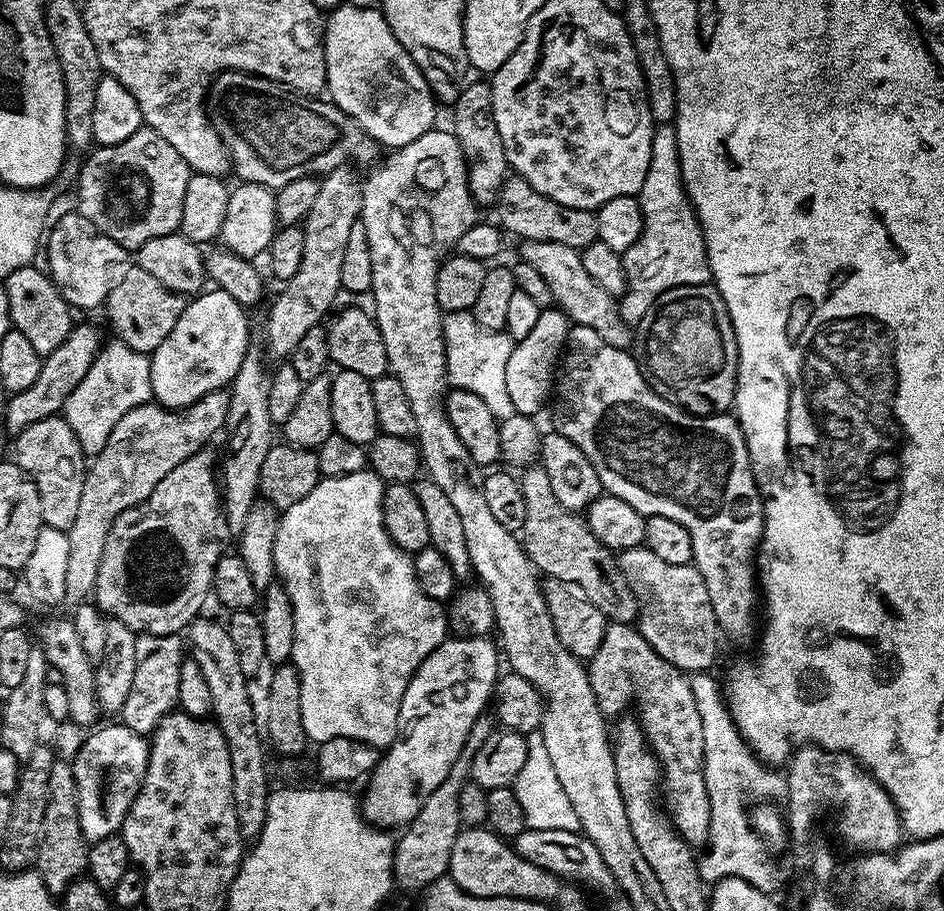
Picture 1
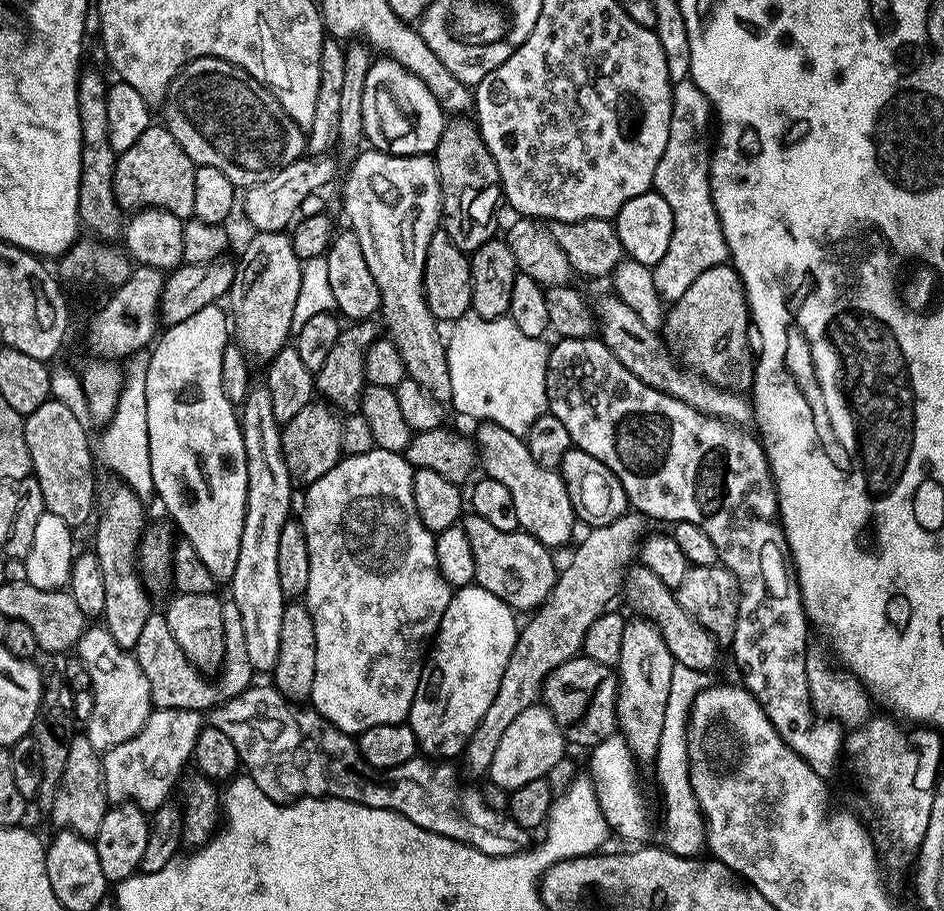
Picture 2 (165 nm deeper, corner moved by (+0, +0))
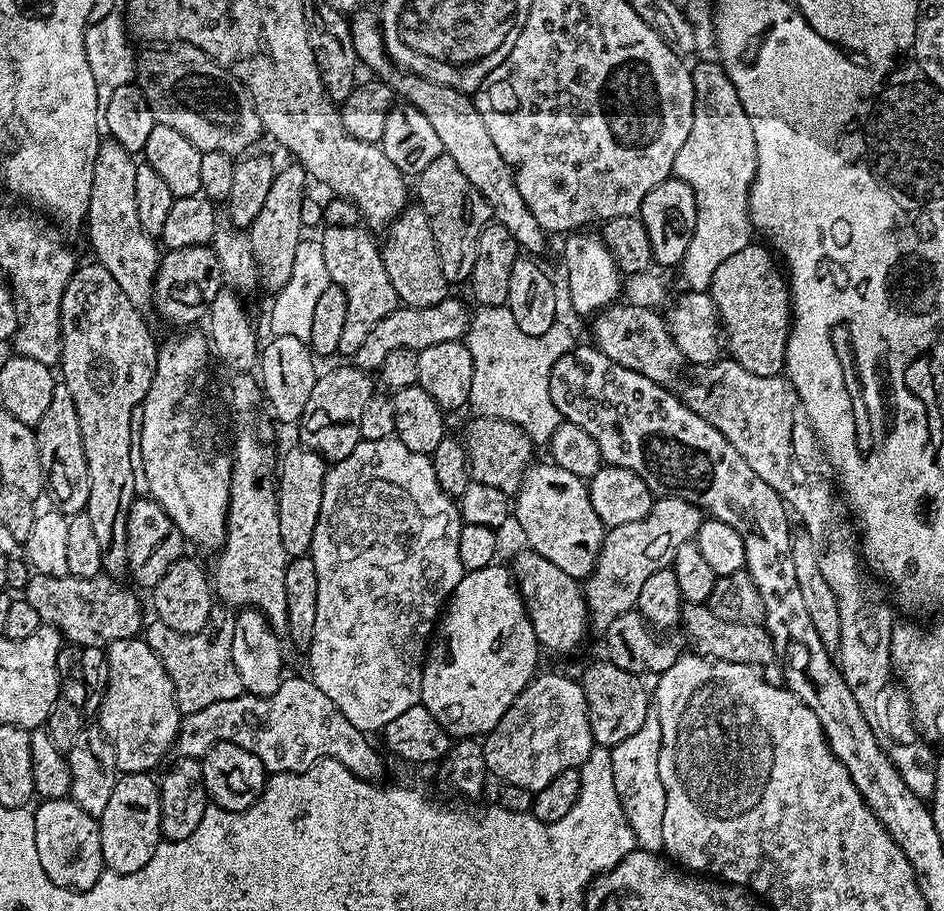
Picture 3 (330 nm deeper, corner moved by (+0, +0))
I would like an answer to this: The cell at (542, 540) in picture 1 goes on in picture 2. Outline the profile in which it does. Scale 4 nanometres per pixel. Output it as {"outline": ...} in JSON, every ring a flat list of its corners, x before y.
{"outline":[[633,563,626,572,626,583,622,589,623,599,628,599,628,604,633,608,633,613,647,618,659,628,666,646,670,646,670,654,675,658,677,664,688,666,696,671,708,672,720,660,722,645,706,631,682,606,676,601,675,591,654,574,645,564]]}

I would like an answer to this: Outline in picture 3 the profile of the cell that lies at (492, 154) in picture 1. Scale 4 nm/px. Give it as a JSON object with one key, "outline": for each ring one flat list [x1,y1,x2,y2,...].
{"outline":[[441,155,426,166,414,180,414,196,418,199,419,207,430,218,432,233,440,251,442,274,447,278,449,285,456,286,463,282,471,281,478,238,482,230,493,219,492,208,486,198,474,187,458,168,454,158]]}

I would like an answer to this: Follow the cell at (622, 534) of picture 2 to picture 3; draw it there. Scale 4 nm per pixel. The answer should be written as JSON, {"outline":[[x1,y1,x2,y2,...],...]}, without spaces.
{"outline":[[662,496,653,499,652,509,646,518,607,529,598,562,583,585,591,627,595,631,597,628,600,634,607,633,614,618,633,611,638,602,638,594,642,594,642,585,650,578,650,574,654,574,654,570,669,567,678,546,695,541,698,526,705,519,705,513,698,506,686,502,686,498]]}

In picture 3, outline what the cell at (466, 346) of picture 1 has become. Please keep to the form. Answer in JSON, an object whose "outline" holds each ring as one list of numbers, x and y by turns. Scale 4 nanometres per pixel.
{"outline":[[480,306,471,313,466,343,473,359,473,385,470,386,468,404,471,405,471,407,476,407,477,409,475,411,479,413,479,415,493,416,499,420,514,422,519,426,519,428,526,430,526,434,528,437,530,437,530,439,532,439,533,445,547,445,548,440,554,434,554,430,558,430,558,426,562,422,560,411,557,410,557,408,554,406,554,402,550,398,550,374,552,373,552,367,554,364,558,362,558,358,562,358,562,354,566,354,572,349,572,347,574,347,574,340,572,340,571,330,568,329,567,326,563,324,563,322,557,322,550,326,550,330,546,330,546,334,542,334,541,336,531,336,519,328,518,322,514,322,514,314,507,306,501,306,498,308,486,308]]}

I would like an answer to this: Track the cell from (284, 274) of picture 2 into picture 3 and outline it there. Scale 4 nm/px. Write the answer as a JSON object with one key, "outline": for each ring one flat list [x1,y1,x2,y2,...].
{"outline":[[291,163,277,171,274,186,270,186,270,194,262,210,258,210,258,218,254,218,250,225,256,267,262,273,263,287,271,290,279,290,286,286,286,282,290,282,290,270,294,270,294,254,298,254,302,239,300,227,304,224,304,191,310,185,310,177,304,171,303,164]]}

